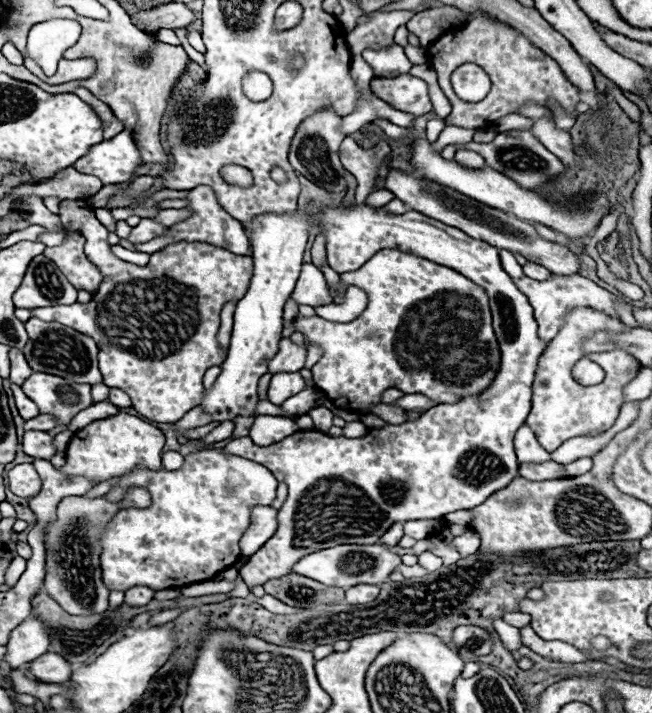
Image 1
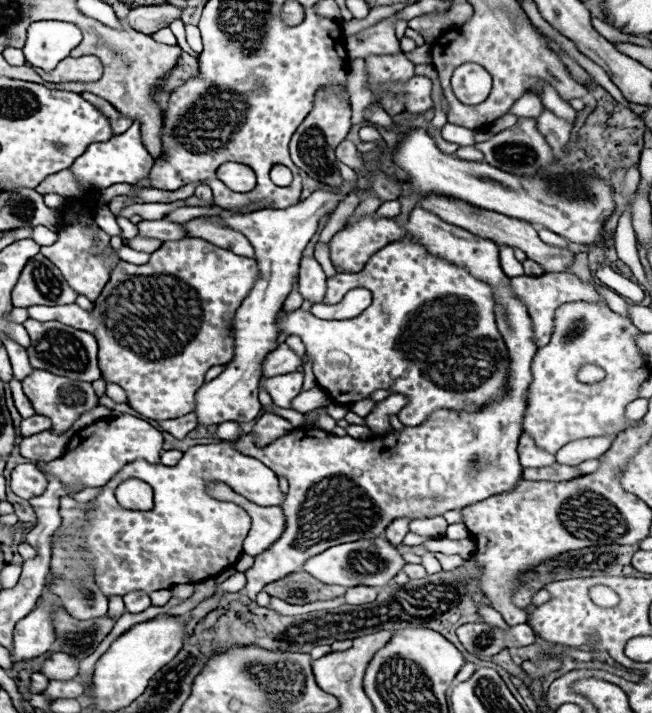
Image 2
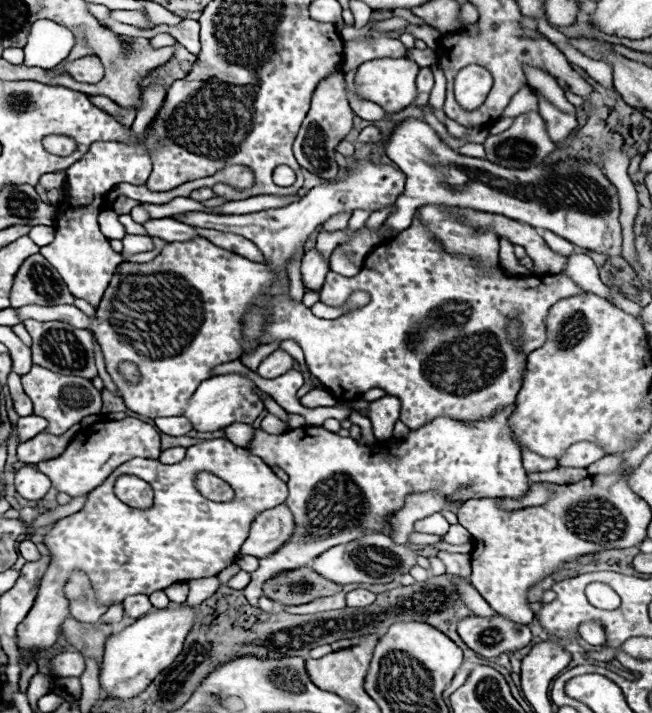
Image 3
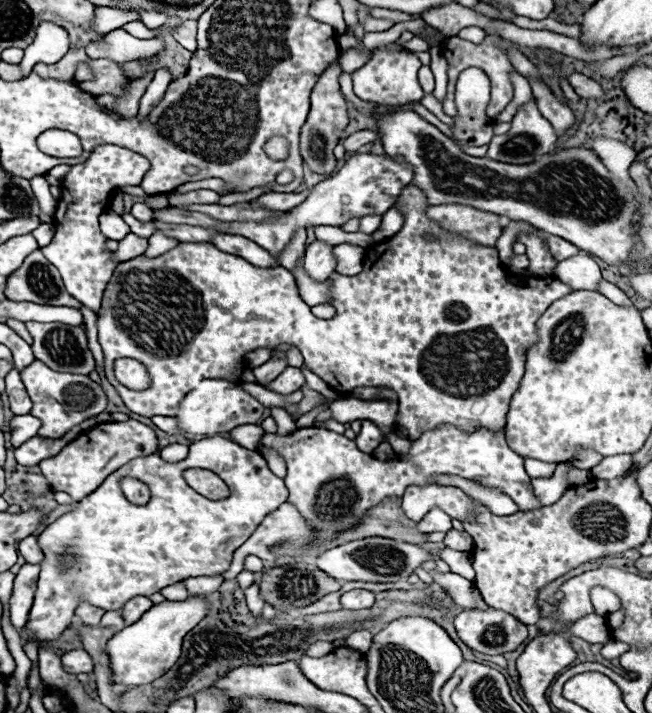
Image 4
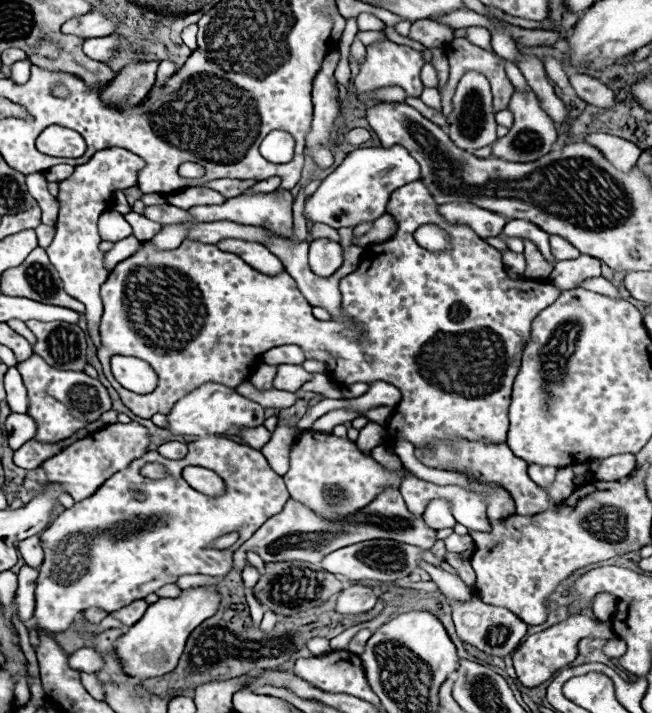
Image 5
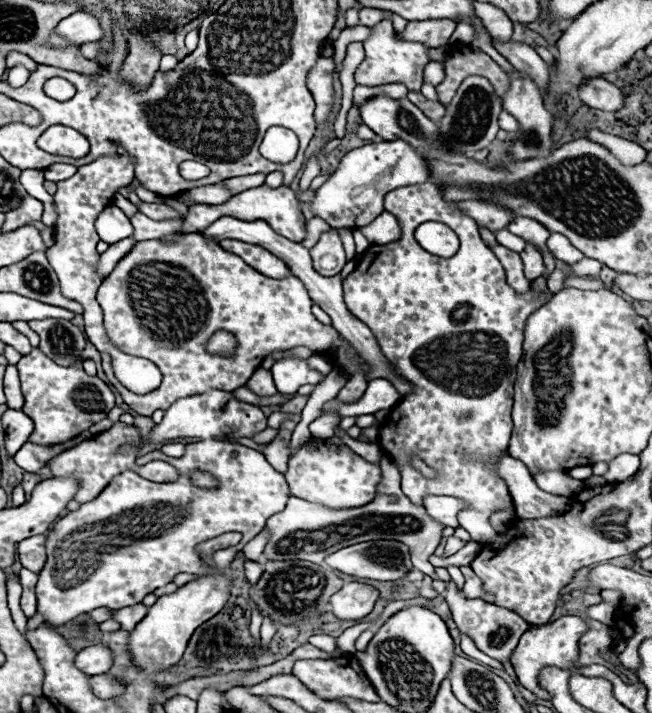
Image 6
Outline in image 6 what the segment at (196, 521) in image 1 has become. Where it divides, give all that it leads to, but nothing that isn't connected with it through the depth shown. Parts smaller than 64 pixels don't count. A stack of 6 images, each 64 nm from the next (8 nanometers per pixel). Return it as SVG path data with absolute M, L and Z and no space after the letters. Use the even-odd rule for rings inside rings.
M208 438L208 440L202 440L202 442L192 442L192 444L188 444L188 446L186 446L186 454L184 454L182 458L170 458L170 456L162 454L160 450L154 450L154 452L148 452L148 454L136 458L136 464L142 466L142 464L152 462L152 460L164 460L164 462L172 464L172 466L178 470L178 480L174 480L174 482L150 482L150 480L138 476L134 470L126 470L126 472L118 474L92 502L80 504L78 510L68 512L68 514L62 516L58 522L54 522L54 528L52 528L52 530L48 530L48 534L46 534L46 554L48 554L48 560L46 560L46 564L44 564L44 570L40 570L40 574L38 574L38 584L36 584L38 612L44 616L44 624L46 624L46 626L52 626L52 628L64 626L66 622L70 622L70 620L74 620L76 616L86 614L86 612L90 612L90 610L94 610L94 608L120 610L120 608L124 608L124 606L134 606L134 604L142 602L144 596L152 594L156 588L162 588L162 586L170 584L170 582L174 580L174 576L176 576L176 574L182 574L182 572L188 572L188 574L214 574L214 572L224 574L226 568L232 564L232 560L236 558L236 554L238 554L258 532L262 532L262 528L266 526L266 520L268 520L270 516L274 516L274 514L278 514L278 512L284 510L288 498L290 498L290 492L288 492L288 484L286 484L286 480L284 480L284 474L276 472L276 470L266 462L266 458L264 458L262 452L252 450L252 448L248 448L248 446L242 446L242 444ZM192 470L206 470L206 472L214 474L214 476L218 478L218 482L220 482L220 488L218 488L218 490L202 490L202 488L196 488L196 486L188 480L188 474L190 474ZM226 532L242 532L242 540L240 540L240 544L236 544L236 546L230 546L230 548L224 548L224 550L220 550L220 552L214 552L214 554L212 554L214 570L212 570L208 562L202 562L204 556L196 552L196 546L202 544L202 542L206 542L206 540L212 540L212 538L216 538L216 536L220 536L220 534L226 534Z

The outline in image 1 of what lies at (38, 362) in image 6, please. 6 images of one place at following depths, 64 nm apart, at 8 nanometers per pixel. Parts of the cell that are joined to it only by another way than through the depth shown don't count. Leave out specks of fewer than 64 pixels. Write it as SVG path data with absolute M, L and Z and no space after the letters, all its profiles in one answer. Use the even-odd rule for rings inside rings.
M34 372L22 384L22 390L36 402L40 414L54 414L64 424L70 424L80 410L92 404L88 384L74 384L44 372Z

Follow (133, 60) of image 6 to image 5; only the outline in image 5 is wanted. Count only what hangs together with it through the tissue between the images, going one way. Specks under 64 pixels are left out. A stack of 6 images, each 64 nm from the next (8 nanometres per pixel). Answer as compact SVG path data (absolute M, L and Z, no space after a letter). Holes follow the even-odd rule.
M158 62L126 66L124 70L118 72L118 76L114 78L114 84L110 84L102 92L102 100L106 104L116 104L118 108L138 106L154 84L156 68L158 68Z

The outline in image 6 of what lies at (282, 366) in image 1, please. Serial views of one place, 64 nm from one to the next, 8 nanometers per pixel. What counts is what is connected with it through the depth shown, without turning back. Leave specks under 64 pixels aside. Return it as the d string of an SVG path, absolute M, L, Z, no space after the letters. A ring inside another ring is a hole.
M258 368L252 378L248 380L246 384L254 394L258 396L272 396L276 394L276 386L274 386L274 380L272 380L272 372L270 370L264 370L264 368Z

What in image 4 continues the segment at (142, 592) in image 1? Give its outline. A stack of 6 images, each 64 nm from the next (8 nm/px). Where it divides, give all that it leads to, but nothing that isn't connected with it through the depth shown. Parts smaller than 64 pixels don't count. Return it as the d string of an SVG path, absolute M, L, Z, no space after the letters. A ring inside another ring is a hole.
M146 596L130 598L130 600L124 604L124 608L122 608L122 618L124 618L128 624L132 624L132 622L140 620L140 616L150 610L150 606L152 606L152 602L150 602Z

